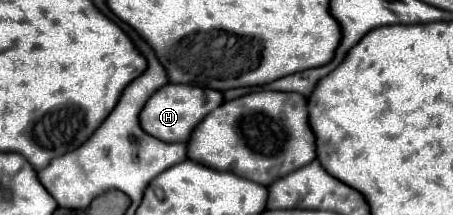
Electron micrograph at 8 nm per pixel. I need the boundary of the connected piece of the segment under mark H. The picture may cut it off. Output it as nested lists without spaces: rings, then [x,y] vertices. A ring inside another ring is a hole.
[[[165,84],[161,86],[143,106],[139,112],[139,122],[145,132],[151,136],[157,136],[159,140],[165,142],[187,142],[189,134],[193,132],[193,126],[205,118],[211,110],[221,106],[223,94],[217,90],[205,90],[199,86],[181,86],[181,84]]]

